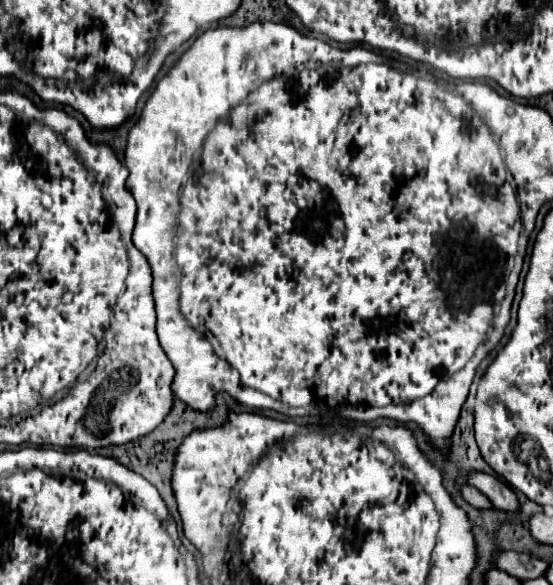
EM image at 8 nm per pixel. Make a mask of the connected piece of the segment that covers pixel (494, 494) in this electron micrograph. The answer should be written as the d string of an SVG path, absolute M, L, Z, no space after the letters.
M476 472L476 474L468 476L468 484L476 486L482 494L486 494L490 498L490 502L494 504L494 508L504 510L504 512L518 512L520 510L520 502L516 498L516 494L506 484L496 480L494 476Z

